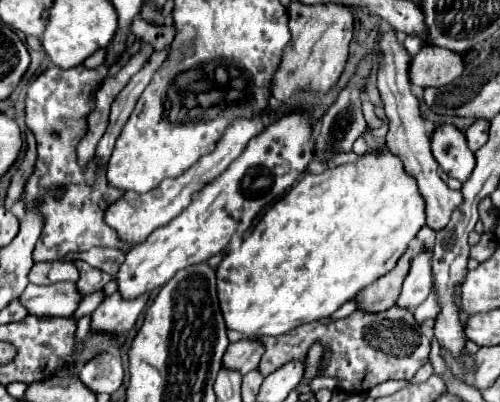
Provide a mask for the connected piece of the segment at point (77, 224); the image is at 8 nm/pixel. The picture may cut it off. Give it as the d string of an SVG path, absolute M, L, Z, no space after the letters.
M52 66L46 72L42 72L30 84L30 88L28 88L28 96L26 96L26 126L28 126L28 130L36 138L36 144L38 144L38 162L36 162L34 174L26 182L24 200L28 204L38 202L42 206L44 216L46 216L44 230L42 230L38 242L36 242L34 252L32 252L32 260L34 262L60 260L68 252L84 252L84 250L90 250L94 246L112 246L112 248L120 248L120 250L126 248L118 240L116 232L110 230L110 226L106 226L104 220L102 220L104 210L112 202L116 202L116 198L120 198L122 192L116 190L116 188L112 188L112 186L108 186L106 174L102 170L98 170L94 166L94 162L90 162L88 168L80 168L76 164L76 144L80 142L80 138L88 130L88 124L86 124L86 116L90 114L88 98L90 98L92 88L100 80L104 80L106 74L108 74L108 68L106 66L98 66L94 70L88 70L84 66L74 66L72 70L60 70L58 66Z

